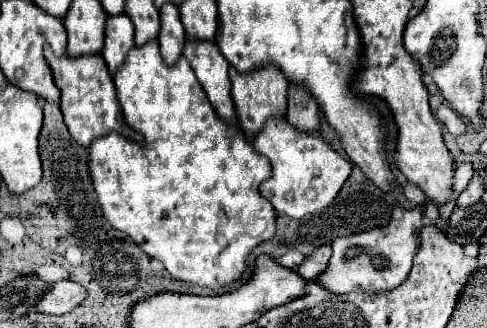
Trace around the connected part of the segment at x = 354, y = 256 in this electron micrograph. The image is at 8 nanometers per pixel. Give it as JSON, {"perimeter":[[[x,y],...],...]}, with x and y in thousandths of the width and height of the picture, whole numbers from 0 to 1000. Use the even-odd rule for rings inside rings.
{"perimeter":[[[813,628],[805,640],[805,665],[793,689],[686,732],[682,787],[678,787],[669,823],[645,860],[686,896],[715,896],[715,890],[731,890],[731,884],[797,890],[797,884],[817,878],[842,835],[846,787],[862,750],[858,744],[862,695],[867,695],[867,634],[834,640],[825,628]],[[735,756],[743,756],[743,768],[735,768]]]}

